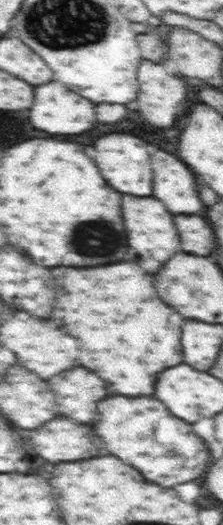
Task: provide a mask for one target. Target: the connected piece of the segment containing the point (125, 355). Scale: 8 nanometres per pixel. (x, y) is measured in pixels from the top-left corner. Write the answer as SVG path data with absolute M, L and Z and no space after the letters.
M122 261L108 267L88 267L88 271L76 271L76 267L56 267L52 275L56 285L62 289L58 297L58 301L62 303L52 311L52 317L60 321L62 329L76 339L78 363L98 373L98 377L106 381L110 393L128 397L152 395L156 375L184 361L180 345L184 317L158 297L154 277L140 271L136 263Z

